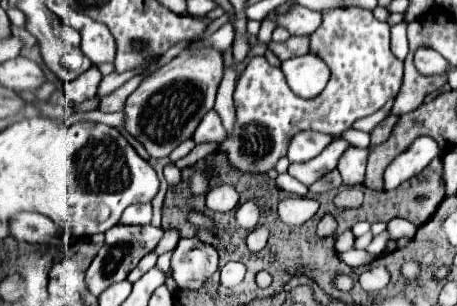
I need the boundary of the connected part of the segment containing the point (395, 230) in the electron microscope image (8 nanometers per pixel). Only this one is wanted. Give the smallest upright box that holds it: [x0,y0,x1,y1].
[386,218,417,238]

